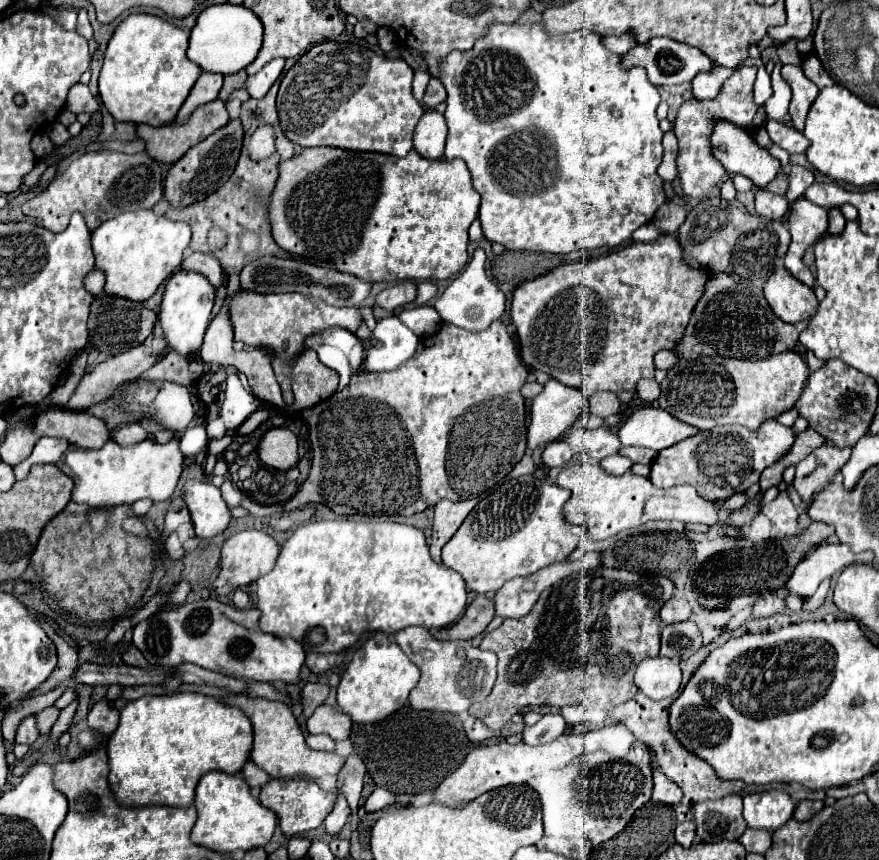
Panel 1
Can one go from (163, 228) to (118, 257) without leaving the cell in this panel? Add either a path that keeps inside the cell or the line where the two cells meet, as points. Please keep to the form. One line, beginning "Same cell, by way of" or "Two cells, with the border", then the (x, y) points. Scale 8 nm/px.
Same cell, by way of (118, 247)

